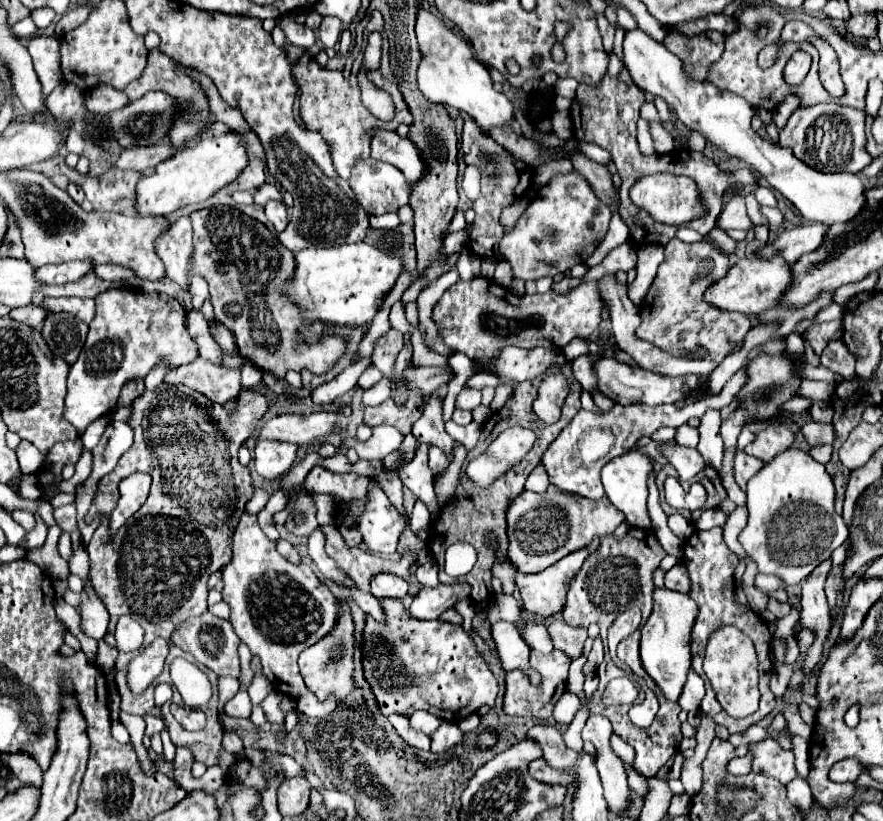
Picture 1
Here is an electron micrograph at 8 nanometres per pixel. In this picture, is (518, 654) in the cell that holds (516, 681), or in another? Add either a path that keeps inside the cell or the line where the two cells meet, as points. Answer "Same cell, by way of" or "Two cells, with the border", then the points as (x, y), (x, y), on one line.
Two cells, with the border (506, 672), (522, 670), (524, 674), (528, 675), (533, 685), (540, 686), (540, 673), (536, 672), (530, 664), (530, 652), (532, 650)

